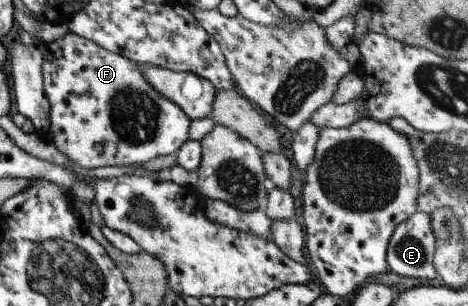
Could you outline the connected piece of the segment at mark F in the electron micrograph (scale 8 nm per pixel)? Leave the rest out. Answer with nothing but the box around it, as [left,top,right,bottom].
[41,32,191,169]

